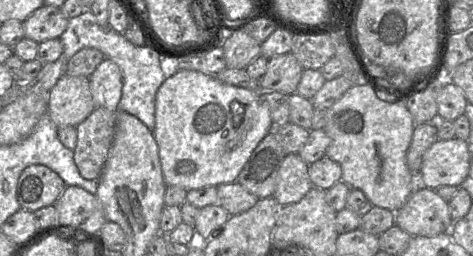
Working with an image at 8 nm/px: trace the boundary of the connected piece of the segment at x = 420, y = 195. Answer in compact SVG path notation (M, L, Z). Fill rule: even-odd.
M417 187L406 203L395 211L395 225L411 236L433 237L448 233L453 221L449 204L436 190Z

